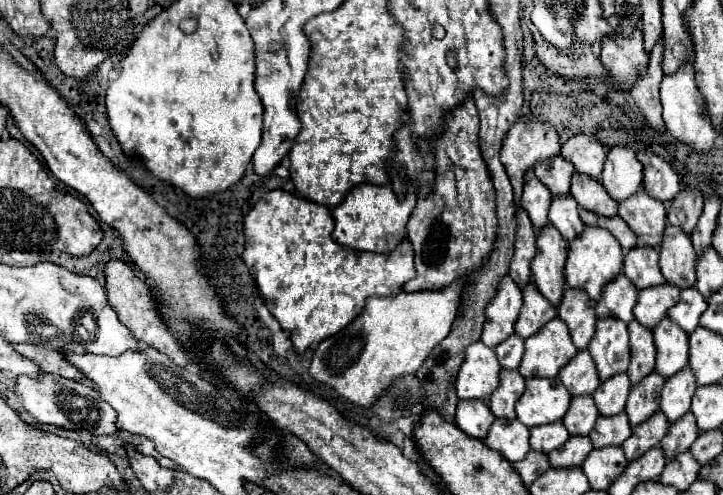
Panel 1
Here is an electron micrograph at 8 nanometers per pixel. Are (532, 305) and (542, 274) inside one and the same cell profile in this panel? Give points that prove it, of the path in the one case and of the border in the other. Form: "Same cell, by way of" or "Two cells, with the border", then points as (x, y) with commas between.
Two cells, with the border (532, 281), (539, 289), (539, 292), (547, 300), (550, 300), (551, 304), (557, 307)

